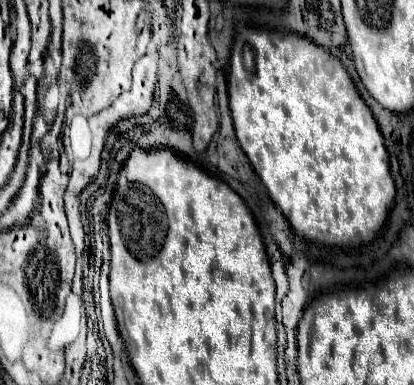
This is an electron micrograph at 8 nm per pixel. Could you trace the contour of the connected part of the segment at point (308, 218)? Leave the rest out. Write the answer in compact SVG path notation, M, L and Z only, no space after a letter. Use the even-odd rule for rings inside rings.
M240 27L238 35L234 39L232 57L230 57L228 95L230 95L230 111L232 111L238 143L242 147L242 151L246 153L246 157L250 159L250 165L254 167L256 175L262 179L264 187L268 189L270 199L276 203L276 207L288 219L294 233L300 235L304 241L312 241L312 243L318 243L318 245L324 245L324 247L342 247L342 249L346 249L346 247L368 245L382 230L387 221L388 211L392 209L394 199L396 199L396 185L394 185L394 179L390 175L388 151L384 147L384 139L380 135L380 129L376 127L376 121L374 121L368 105L358 95L358 91L356 91L350 75L344 71L342 63L334 55L328 55L328 51L324 51L322 47L316 47L310 39L304 39L304 37L298 37L298 35L292 35L292 33L282 35L282 33L276 33L276 31ZM244 45L250 45L252 51L254 51L254 67L252 69L248 69L242 61Z

